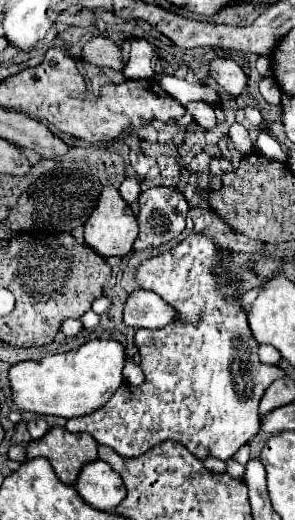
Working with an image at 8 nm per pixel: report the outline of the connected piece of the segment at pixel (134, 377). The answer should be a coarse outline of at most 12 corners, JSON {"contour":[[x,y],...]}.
{"contour":[[127,359],[127,381],[131,385],[145,383],[143,371]]}

